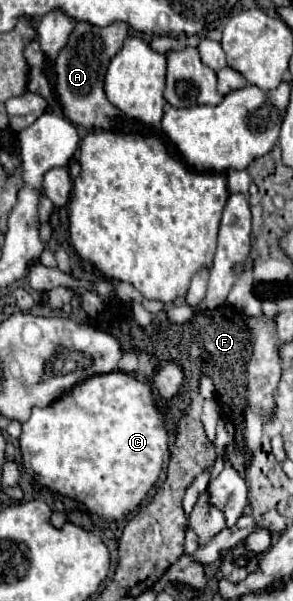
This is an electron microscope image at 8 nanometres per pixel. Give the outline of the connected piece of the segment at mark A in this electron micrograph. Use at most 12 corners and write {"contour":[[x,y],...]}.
{"contour":[[76,21],[56,59],[64,115],[110,129],[110,59],[130,25]]}

